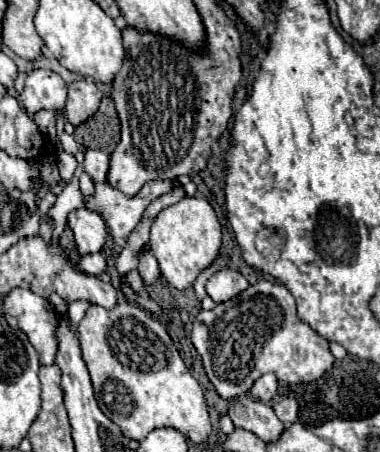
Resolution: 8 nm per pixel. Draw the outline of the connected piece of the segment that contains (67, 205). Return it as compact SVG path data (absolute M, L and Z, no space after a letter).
M79 149L75 154L78 162L74 177L60 195L56 197L53 207L49 210L49 215L55 222L51 241L54 244L59 242L60 234L64 231L68 214L78 207L84 208L84 198L79 186L78 174L83 172L82 163L84 161L84 151Z

